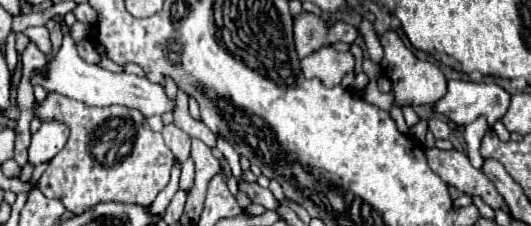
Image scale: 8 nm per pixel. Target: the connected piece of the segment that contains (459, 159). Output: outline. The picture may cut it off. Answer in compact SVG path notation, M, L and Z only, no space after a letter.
M426 150L428 156L428 164L430 168L450 186L454 186L458 192L462 194L470 194L470 196L480 196L490 208L494 210L508 210L508 204L504 202L504 198L496 192L494 184L476 168L472 168L470 160L466 154L458 152L458 150Z

